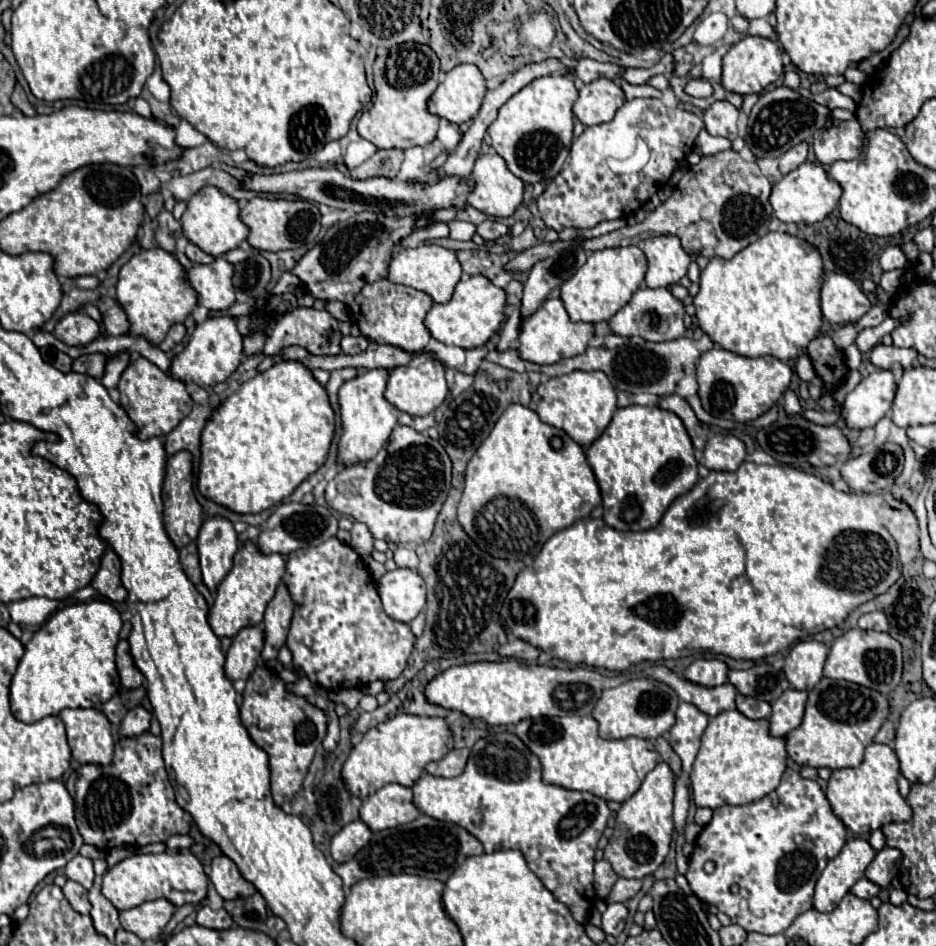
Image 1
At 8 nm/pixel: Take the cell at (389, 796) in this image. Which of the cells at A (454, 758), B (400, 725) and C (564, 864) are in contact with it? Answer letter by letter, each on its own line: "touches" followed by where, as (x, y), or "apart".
A: apart
B: touches (388, 783)
C: touches (414, 803)

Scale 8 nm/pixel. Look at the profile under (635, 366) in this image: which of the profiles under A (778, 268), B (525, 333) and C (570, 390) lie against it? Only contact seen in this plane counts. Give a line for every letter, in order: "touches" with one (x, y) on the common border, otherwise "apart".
A: touches (710, 339)
B: touches (549, 364)
C: touches (586, 370)

